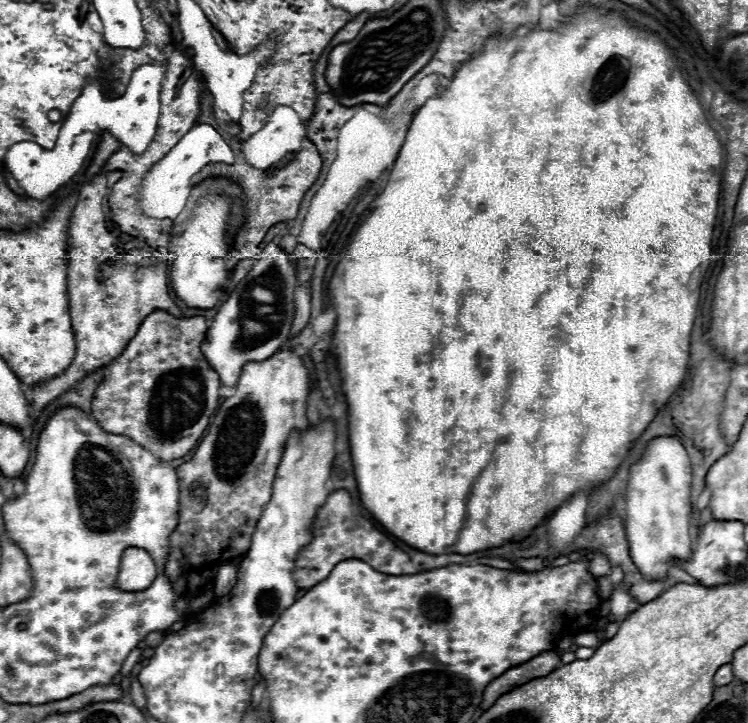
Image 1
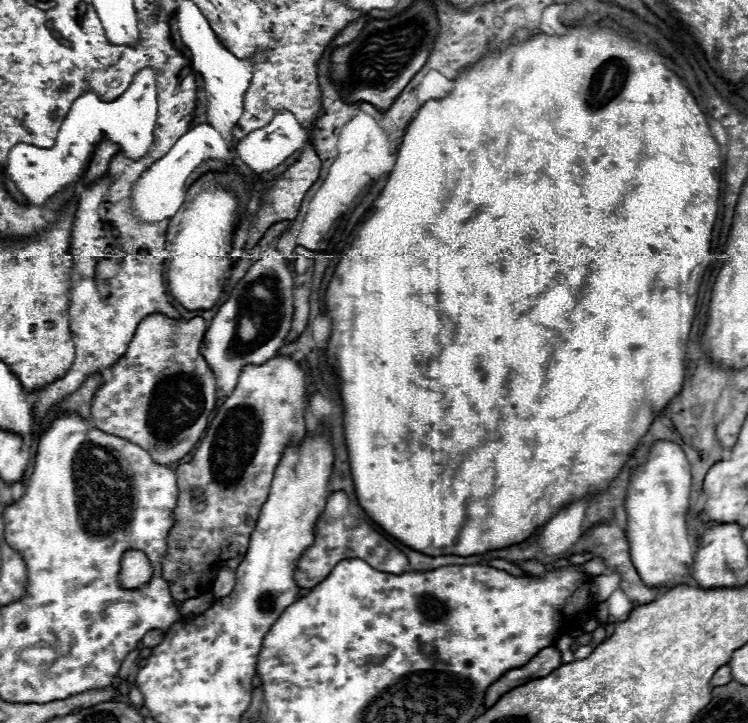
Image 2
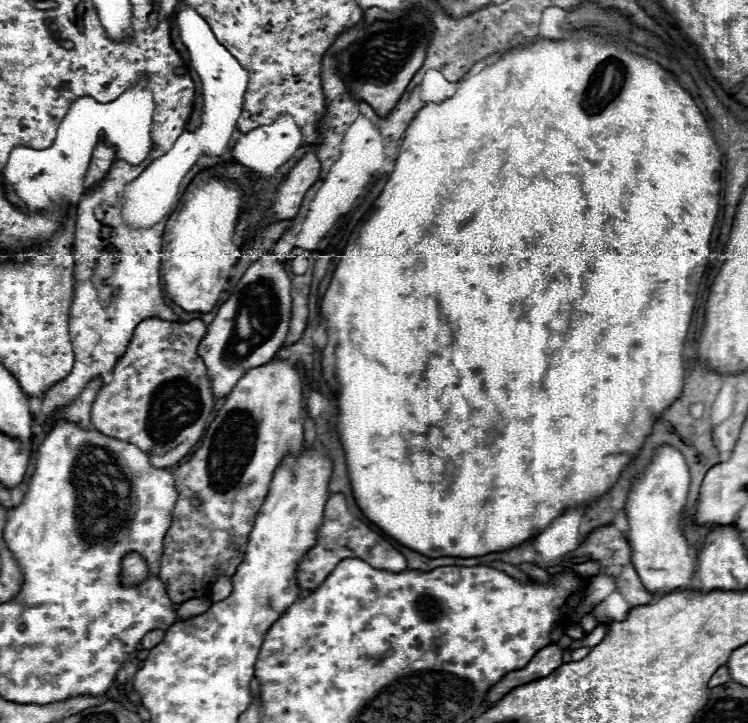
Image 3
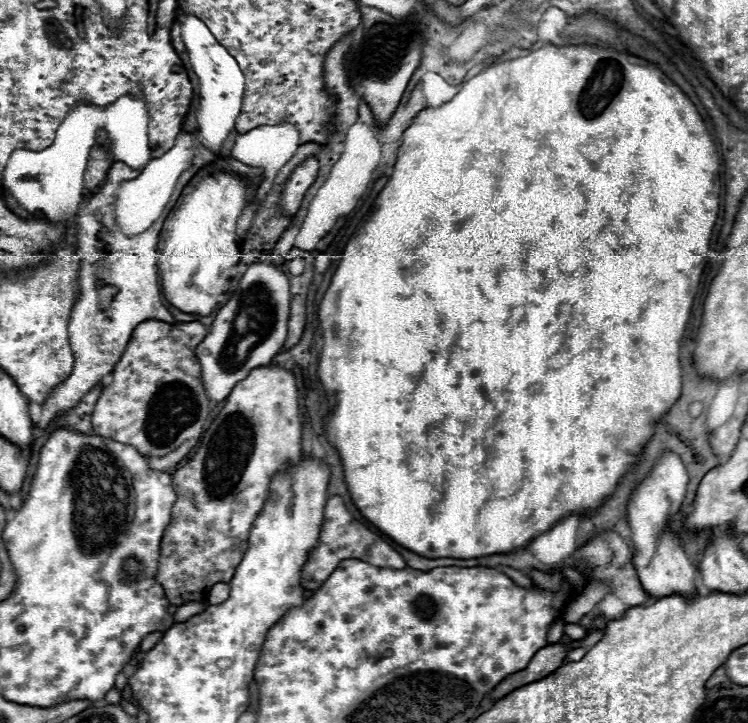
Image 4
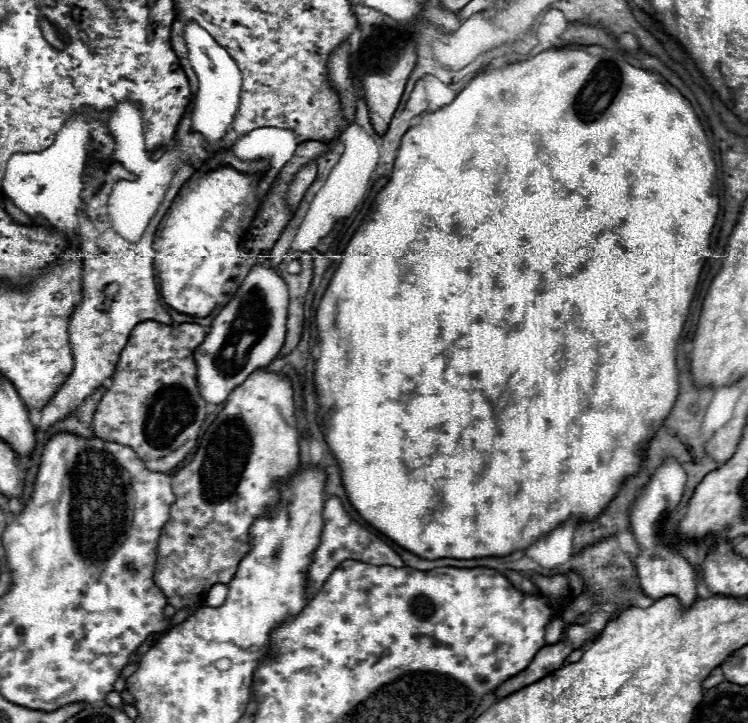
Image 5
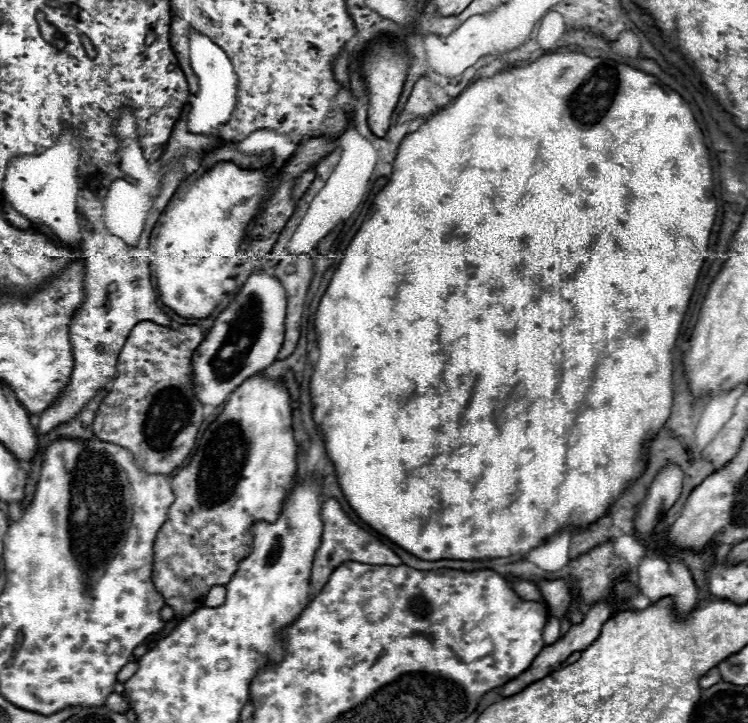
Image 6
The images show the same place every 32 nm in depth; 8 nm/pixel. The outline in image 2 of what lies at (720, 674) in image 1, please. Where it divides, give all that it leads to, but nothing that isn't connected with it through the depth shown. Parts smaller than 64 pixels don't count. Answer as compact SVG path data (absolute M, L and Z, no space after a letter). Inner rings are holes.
M726 664L726 666L720 666L720 668L716 670L716 674L712 676L710 684L712 684L712 686L720 686L720 684L728 684L730 680L732 680L732 676L730 676L730 668L728 668L728 664Z

